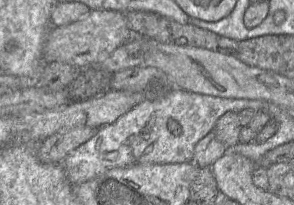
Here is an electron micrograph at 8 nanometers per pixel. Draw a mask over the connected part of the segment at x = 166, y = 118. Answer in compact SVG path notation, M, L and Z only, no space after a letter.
M174 87L164 97L143 101L113 123L99 128L95 135L63 160L62 166L70 183L79 185L114 168L193 162L196 144L213 130L220 116L246 108L272 116L268 112L270 104L264 100L212 96Z

